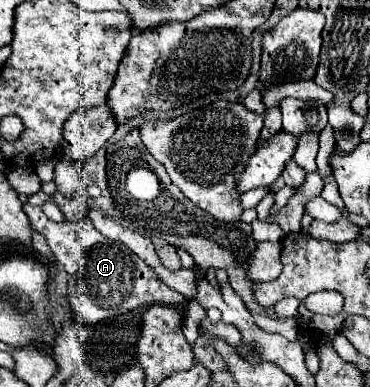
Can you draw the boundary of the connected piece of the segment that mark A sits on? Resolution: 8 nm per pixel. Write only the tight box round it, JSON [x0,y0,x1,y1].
[24,203,184,325]

